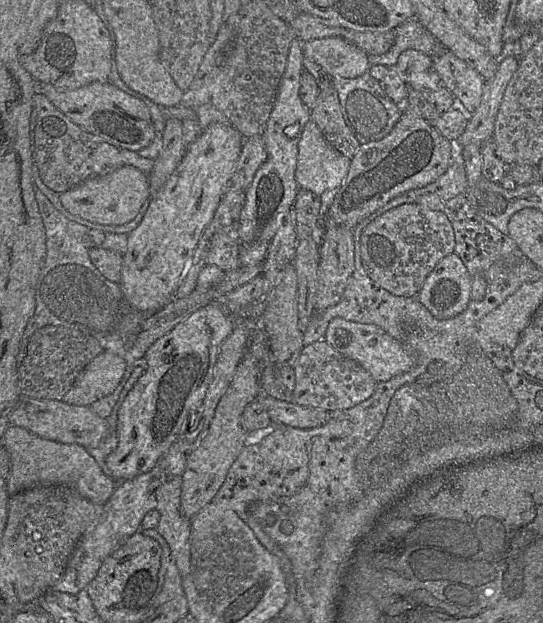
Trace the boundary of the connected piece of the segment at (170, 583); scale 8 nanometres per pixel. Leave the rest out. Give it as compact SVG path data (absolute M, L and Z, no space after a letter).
M157 529L144 530L144 535L157 541L162 550L159 570L160 591L153 604L154 607L158 607L169 600L184 595L182 577L173 560L168 543Z

